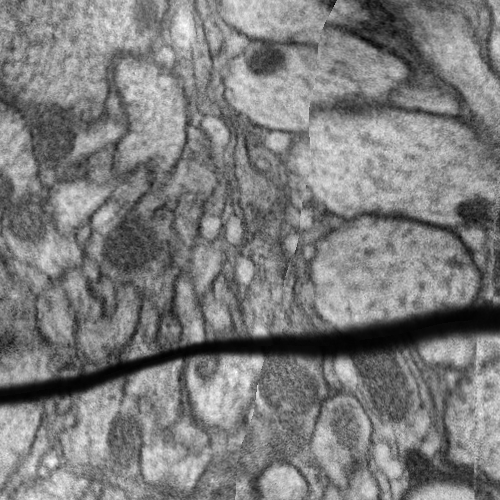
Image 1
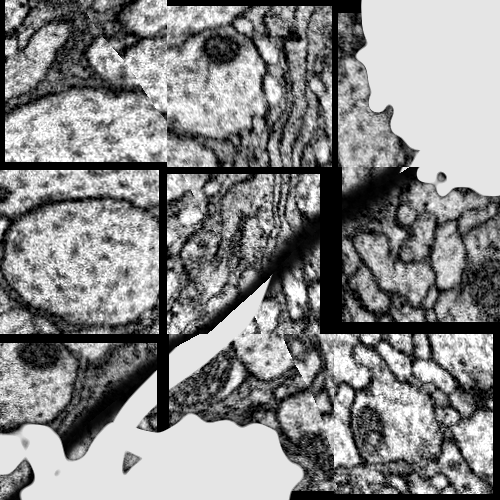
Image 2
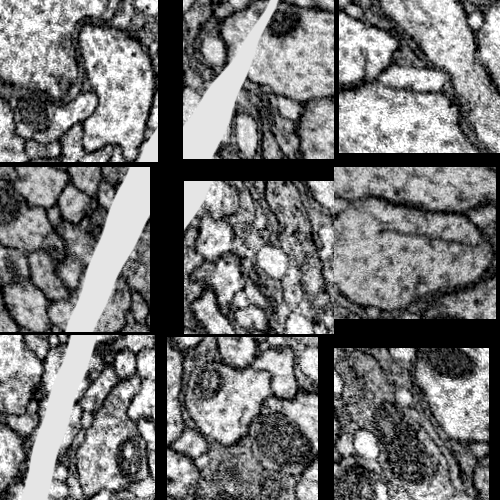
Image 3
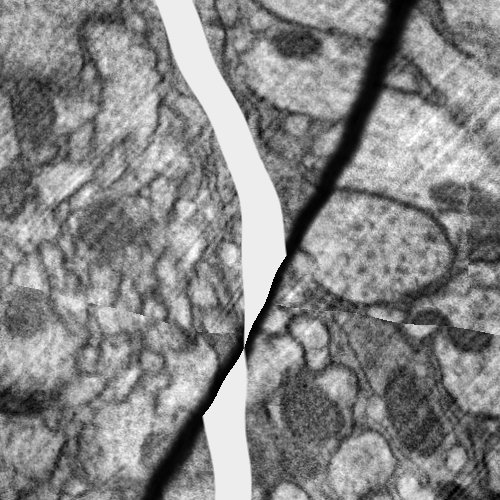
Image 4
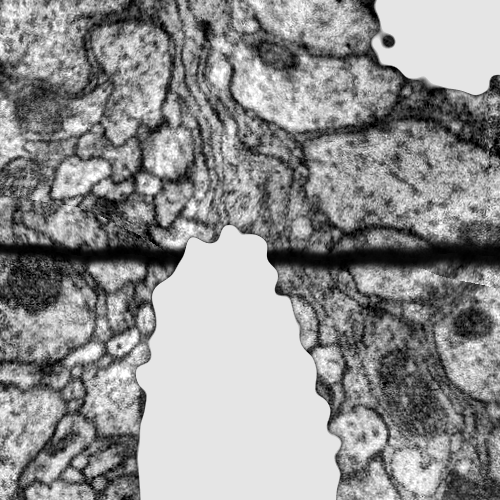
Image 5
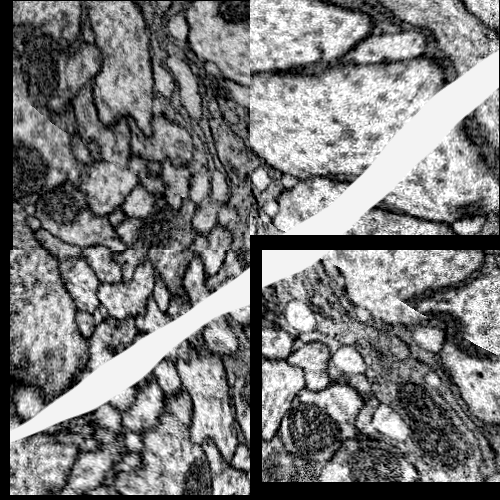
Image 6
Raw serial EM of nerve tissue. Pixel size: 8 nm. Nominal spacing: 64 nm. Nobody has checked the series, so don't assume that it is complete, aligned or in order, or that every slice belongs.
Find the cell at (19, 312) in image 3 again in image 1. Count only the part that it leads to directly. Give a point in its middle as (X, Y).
(57, 323)

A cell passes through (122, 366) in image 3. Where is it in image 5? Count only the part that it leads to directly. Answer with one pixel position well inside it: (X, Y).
(146, 321)

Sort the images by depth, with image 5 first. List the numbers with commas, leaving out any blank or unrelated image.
5, 2, 4, 1, 6, 3

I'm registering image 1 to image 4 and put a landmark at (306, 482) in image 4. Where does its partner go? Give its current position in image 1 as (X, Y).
(295, 455)

